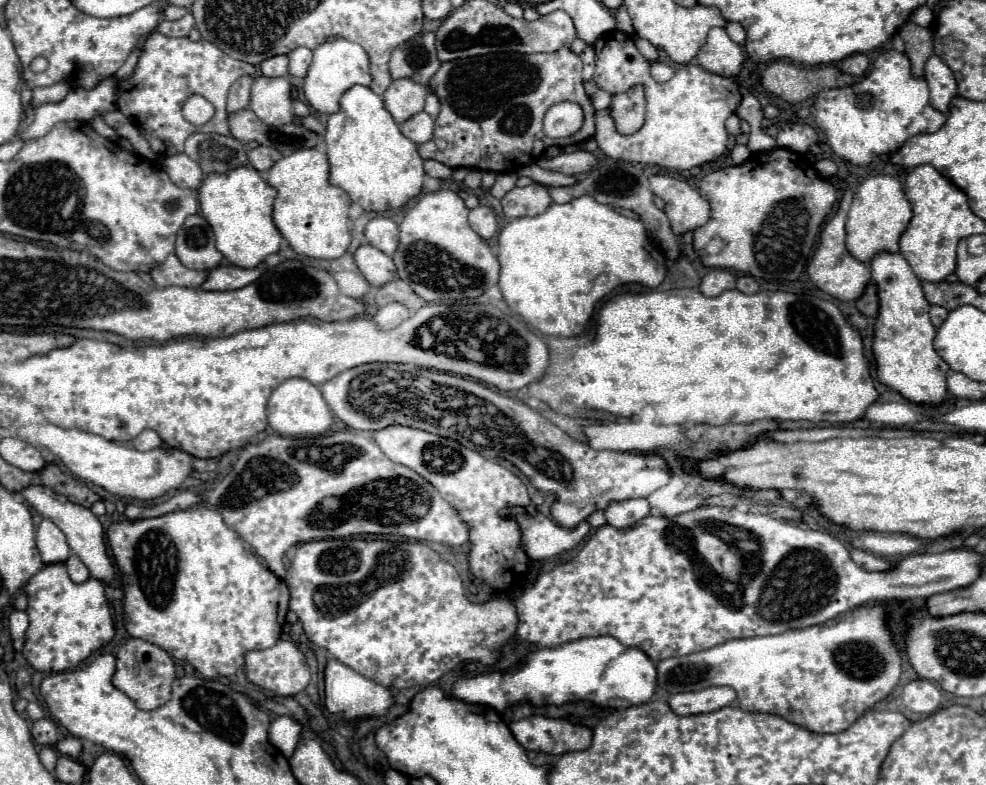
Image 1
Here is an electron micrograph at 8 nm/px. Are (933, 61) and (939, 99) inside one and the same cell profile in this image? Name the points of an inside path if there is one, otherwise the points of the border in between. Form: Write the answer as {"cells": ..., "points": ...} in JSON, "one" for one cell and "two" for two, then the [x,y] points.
{"cells":"one","points":[[928,76],[936,92],[936,99]]}

